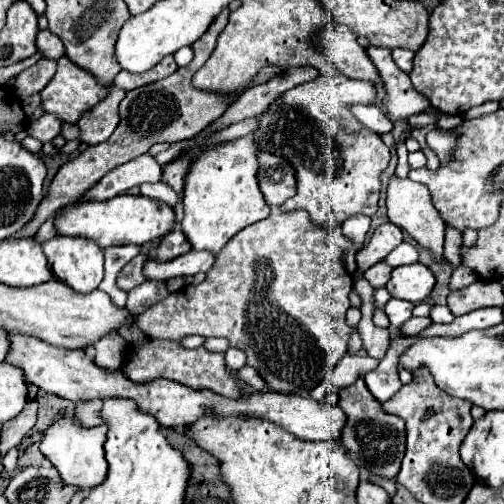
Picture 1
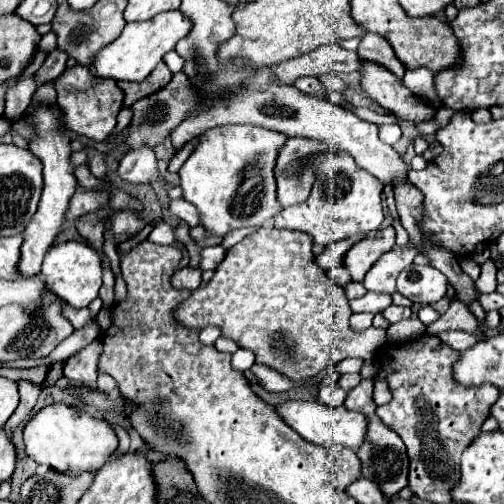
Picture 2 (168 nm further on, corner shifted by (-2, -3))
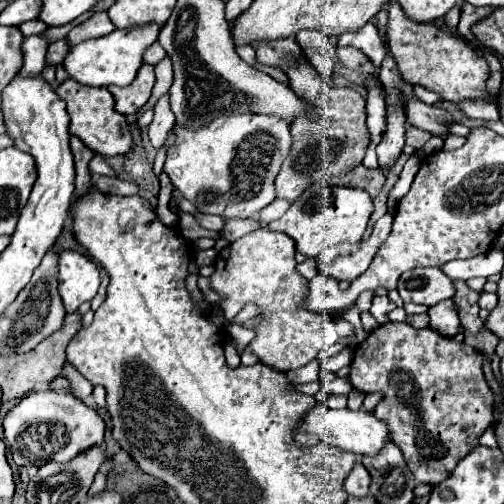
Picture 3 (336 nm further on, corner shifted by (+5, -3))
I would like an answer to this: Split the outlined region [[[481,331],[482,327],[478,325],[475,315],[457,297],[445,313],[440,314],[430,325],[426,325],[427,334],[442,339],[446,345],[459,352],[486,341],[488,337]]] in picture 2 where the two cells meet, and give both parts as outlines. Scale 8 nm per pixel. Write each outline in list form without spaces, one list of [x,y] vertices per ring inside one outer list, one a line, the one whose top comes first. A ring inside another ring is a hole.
[[[457,297],[450,303],[449,309],[445,313],[440,314],[438,319],[430,323],[430,325],[426,325],[426,333],[433,334],[433,336],[452,330],[476,334],[478,342],[488,339],[481,332],[482,327],[478,325],[475,315]]]
[[[445,331],[436,334],[436,337],[442,339],[446,345],[459,352],[467,351],[467,349],[471,349],[471,347],[478,343],[478,336],[476,334],[464,331]]]

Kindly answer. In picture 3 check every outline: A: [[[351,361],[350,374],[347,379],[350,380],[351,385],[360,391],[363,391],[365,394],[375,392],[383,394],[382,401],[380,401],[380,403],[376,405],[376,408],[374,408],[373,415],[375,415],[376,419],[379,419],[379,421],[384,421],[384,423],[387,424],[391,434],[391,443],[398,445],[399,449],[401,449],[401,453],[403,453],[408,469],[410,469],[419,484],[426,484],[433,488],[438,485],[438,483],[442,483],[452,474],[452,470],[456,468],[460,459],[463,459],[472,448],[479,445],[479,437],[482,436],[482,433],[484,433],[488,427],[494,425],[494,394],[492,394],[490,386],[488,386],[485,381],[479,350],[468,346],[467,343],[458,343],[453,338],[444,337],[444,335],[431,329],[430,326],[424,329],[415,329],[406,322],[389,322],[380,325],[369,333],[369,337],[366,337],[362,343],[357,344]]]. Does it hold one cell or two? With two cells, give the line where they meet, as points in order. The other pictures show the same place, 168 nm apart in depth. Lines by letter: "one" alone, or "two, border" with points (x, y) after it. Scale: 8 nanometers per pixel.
A: one

